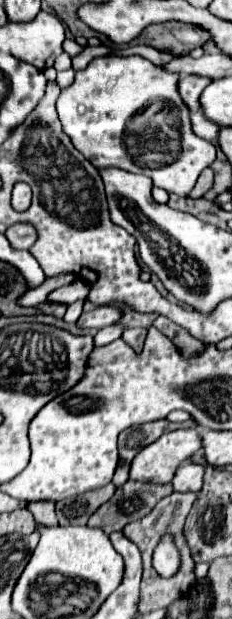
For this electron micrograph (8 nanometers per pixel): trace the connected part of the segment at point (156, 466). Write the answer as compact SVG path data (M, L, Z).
M196 430L166 432L134 456L130 464L130 480L170 482L178 464L190 458L200 446Z

